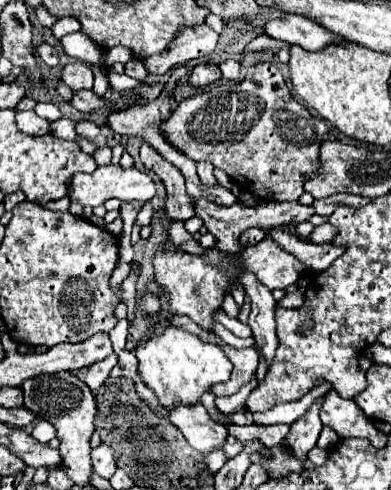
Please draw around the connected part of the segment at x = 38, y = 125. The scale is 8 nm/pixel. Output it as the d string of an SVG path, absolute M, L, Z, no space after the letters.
M18 111L16 123L24 133L34 133L34 135L50 133L50 121L38 117L34 111Z

